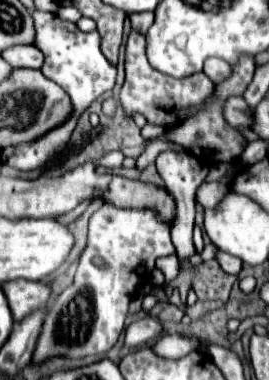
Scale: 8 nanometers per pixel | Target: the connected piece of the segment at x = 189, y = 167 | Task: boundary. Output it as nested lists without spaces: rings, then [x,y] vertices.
[[[167,150],[167,152],[161,152],[157,156],[157,172],[159,176],[163,178],[165,182],[165,190],[169,192],[169,196],[175,200],[175,216],[171,220],[171,238],[173,238],[173,244],[177,248],[177,256],[181,262],[187,262],[195,252],[195,246],[193,246],[193,220],[195,220],[195,190],[203,184],[209,168],[199,162],[199,158],[195,156],[183,156],[181,152],[173,152],[173,150]]]

